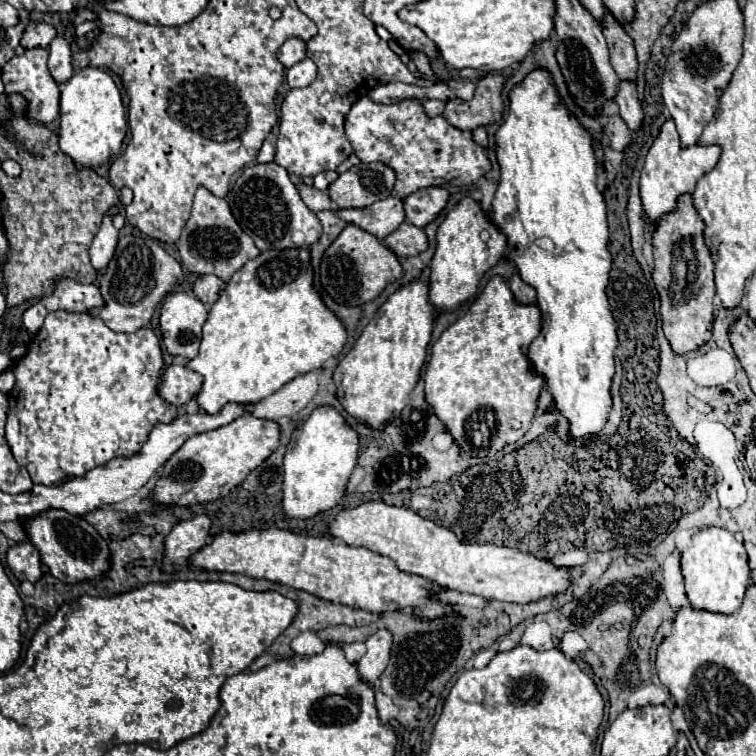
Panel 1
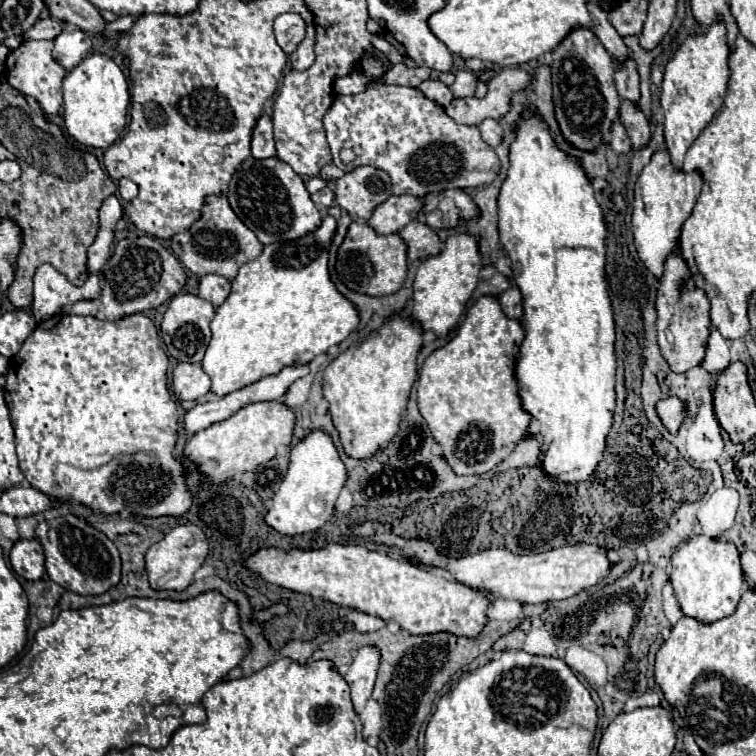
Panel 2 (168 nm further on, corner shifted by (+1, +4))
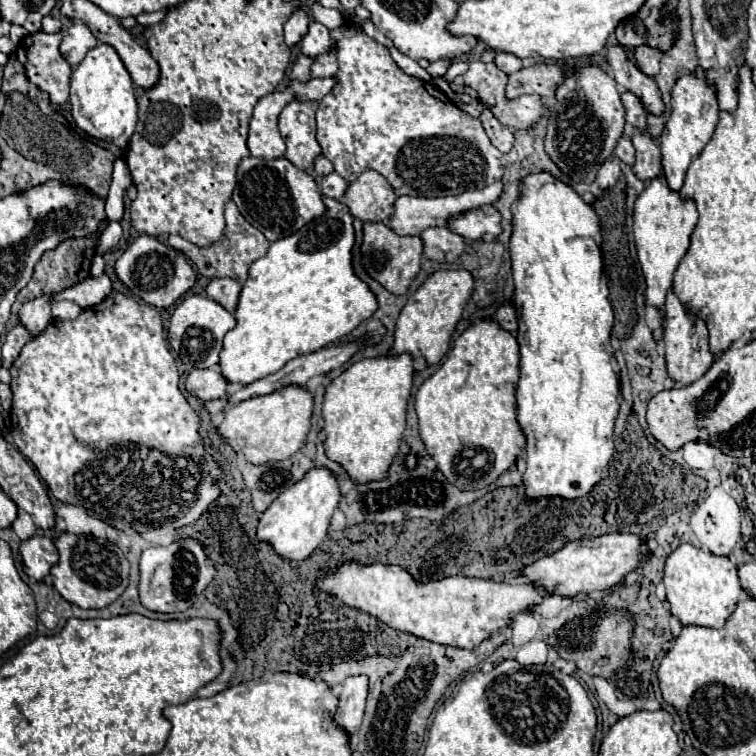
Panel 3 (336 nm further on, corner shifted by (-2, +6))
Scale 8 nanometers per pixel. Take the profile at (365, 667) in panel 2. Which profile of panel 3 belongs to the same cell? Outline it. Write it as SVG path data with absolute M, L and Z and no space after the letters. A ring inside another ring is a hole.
M353 675L353 677L347 677L345 683L337 685L332 691L333 695L339 699L339 709L335 713L335 721L347 733L353 733L363 721L369 681L363 675Z

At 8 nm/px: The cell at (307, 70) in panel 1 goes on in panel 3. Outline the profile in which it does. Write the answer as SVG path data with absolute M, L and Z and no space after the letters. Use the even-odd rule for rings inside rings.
M311 23L309 25L309 33L303 37L301 41L301 51L307 57L317 57L319 53L327 53L331 47L331 37L329 37L329 29L323 27L321 23Z

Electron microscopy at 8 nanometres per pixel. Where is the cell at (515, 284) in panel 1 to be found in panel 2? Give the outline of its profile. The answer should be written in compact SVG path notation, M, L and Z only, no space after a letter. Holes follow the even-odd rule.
M508 289L498 297L498 303L506 317L520 319L522 317L522 295L518 289Z

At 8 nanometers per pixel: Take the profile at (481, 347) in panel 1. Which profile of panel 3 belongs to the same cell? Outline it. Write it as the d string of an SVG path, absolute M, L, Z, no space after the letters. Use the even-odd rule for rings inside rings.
M491 319L469 325L453 343L451 353L439 369L423 381L415 397L419 415L419 433L429 453L435 457L439 471L459 489L489 487L503 471L507 471L525 447L523 429L517 421L515 387L519 379L519 345L515 335L505 331Z

